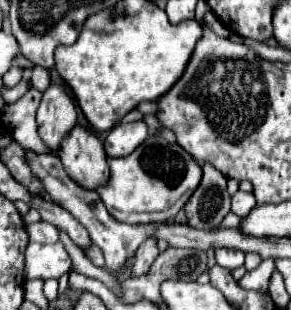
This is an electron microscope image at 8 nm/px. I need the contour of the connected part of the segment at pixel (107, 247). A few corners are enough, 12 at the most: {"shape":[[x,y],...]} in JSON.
{"shape":[[24,150],[46,194],[90,232],[116,272],[158,224],[130,226],[82,190],[56,154]]}

